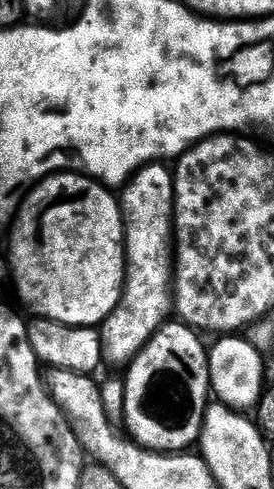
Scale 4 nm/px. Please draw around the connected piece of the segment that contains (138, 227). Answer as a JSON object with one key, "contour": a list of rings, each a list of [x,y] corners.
{"contour":[[[150,163],[138,169],[119,193],[121,214],[125,220],[125,290],[111,315],[101,322],[99,334],[106,358],[128,363],[166,324],[171,313],[171,236],[173,233],[173,173],[165,163]]]}

